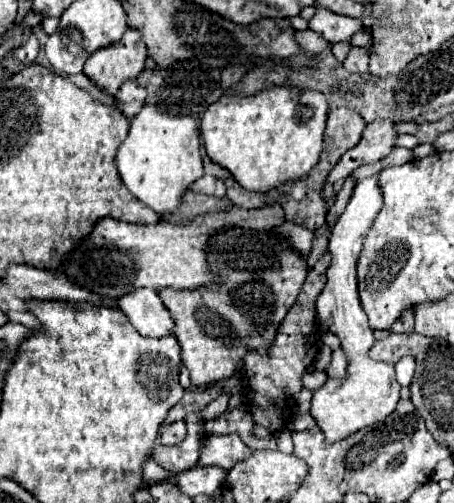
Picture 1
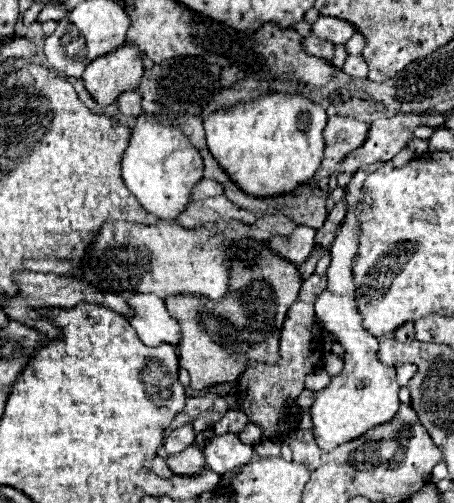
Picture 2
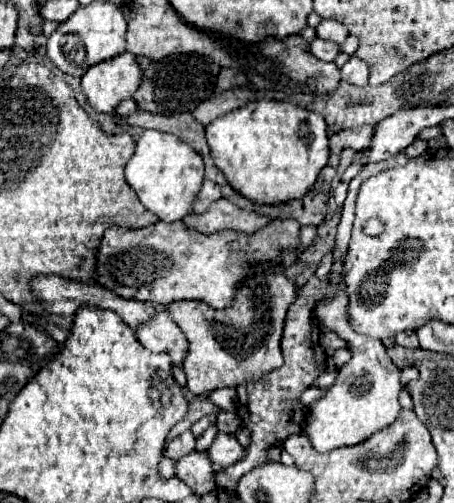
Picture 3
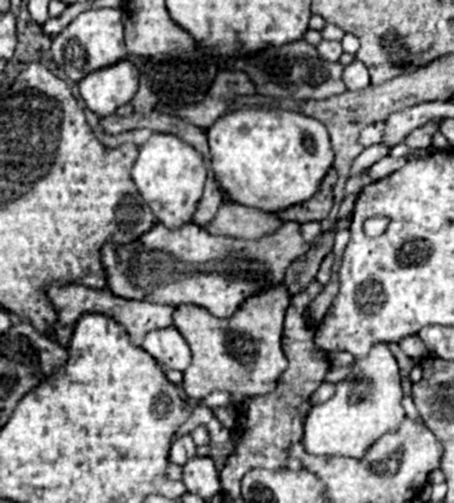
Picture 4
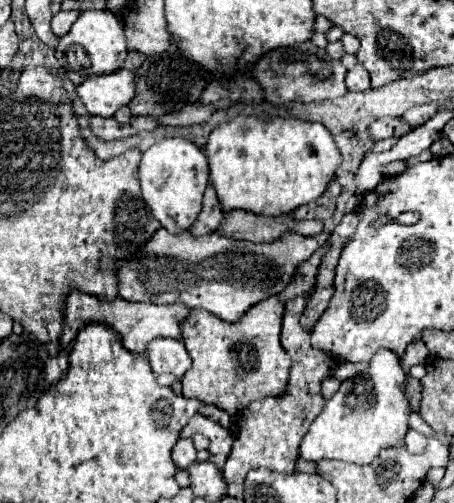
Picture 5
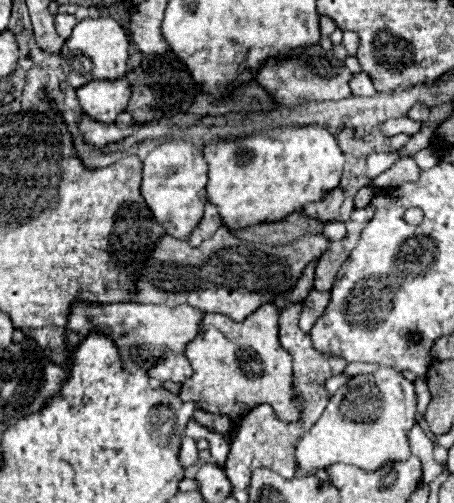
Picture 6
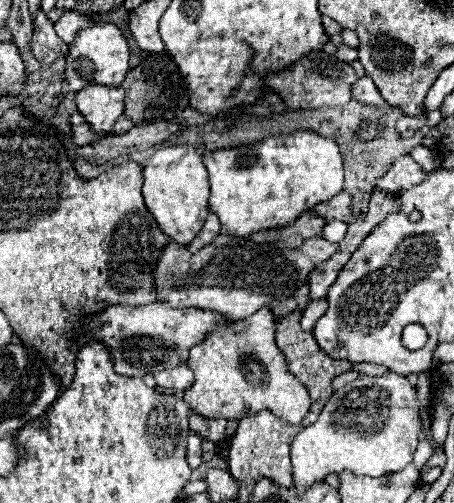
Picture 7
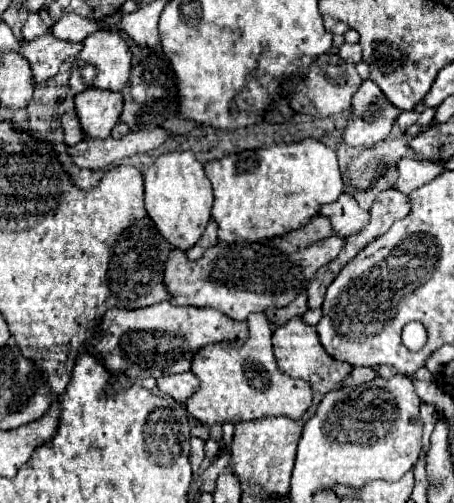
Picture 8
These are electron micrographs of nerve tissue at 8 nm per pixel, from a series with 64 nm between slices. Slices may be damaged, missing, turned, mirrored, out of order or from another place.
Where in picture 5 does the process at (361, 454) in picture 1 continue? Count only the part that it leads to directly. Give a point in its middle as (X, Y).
(388, 484)

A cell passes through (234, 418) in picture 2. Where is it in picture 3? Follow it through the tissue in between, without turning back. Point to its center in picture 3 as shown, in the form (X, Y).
(228, 422)

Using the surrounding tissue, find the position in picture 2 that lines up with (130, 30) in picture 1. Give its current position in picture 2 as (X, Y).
(130, 30)

